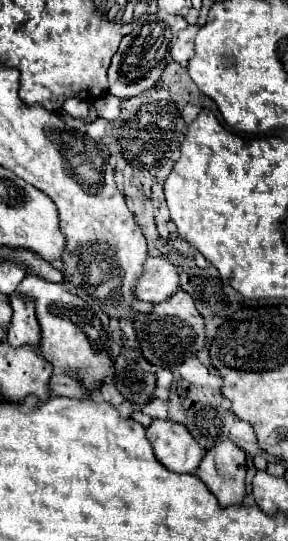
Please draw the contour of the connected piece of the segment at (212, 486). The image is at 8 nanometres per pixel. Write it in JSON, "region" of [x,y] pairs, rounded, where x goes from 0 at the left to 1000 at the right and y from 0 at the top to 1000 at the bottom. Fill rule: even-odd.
{"region":[[[764,815],[715,834],[688,882],[750,915],[764,937],[840,933],[854,919],[854,837],[806,815]]]}

